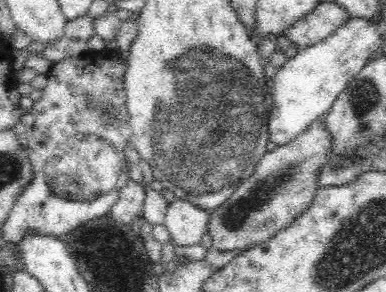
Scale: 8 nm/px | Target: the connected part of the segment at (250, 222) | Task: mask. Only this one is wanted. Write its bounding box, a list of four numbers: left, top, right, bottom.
[208,117,333,250]

